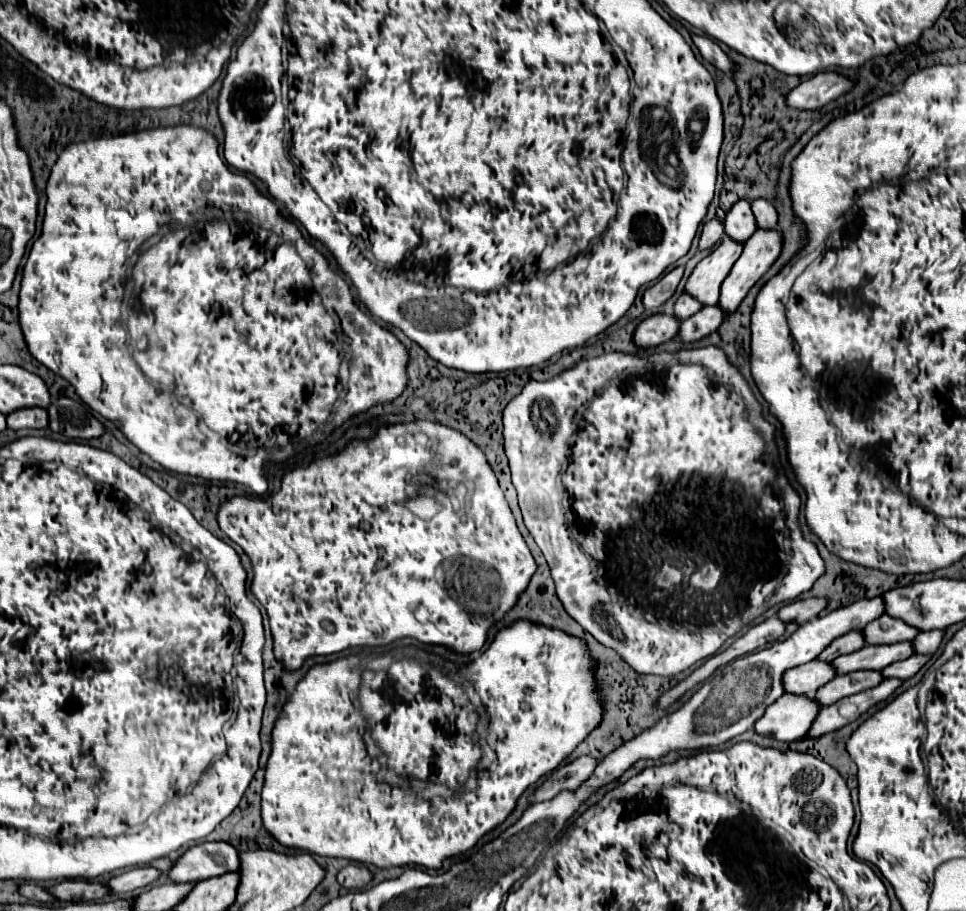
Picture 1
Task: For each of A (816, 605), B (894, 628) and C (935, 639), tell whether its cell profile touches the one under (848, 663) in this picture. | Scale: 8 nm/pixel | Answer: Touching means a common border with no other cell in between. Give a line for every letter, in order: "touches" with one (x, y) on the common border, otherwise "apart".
A: apart
B: touches (889, 643)
C: touches (913, 648)

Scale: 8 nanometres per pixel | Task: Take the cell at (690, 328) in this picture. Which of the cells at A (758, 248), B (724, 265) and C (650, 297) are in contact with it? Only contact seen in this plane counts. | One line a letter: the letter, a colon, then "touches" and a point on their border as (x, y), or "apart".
A: touches (722, 309)
B: touches (711, 304)
C: apart

